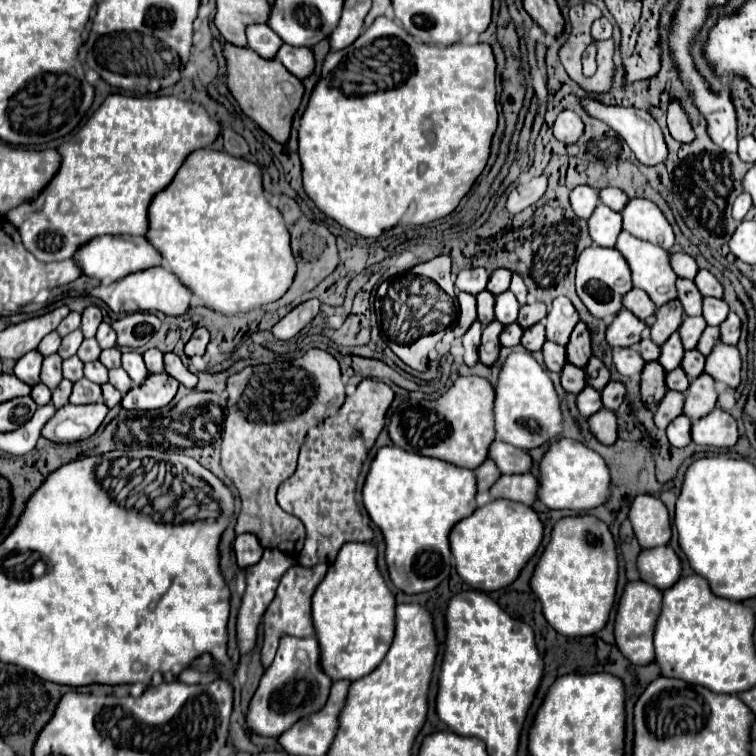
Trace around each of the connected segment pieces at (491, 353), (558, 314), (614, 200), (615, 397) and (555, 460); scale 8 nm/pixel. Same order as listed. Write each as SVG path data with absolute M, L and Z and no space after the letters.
M492 321L490 325L484 327L482 331L482 345L480 345L480 361L488 367L492 367L498 359L498 353L500 353L500 331L504 327L498 323L498 321Z
M556 297L552 303L552 309L544 321L548 341L558 343L558 345L566 345L568 337L570 337L570 333L578 321L580 321L578 311L570 303L570 299L568 297Z
M608 187L608 189L600 191L600 201L614 211L622 211L624 205L628 203L628 195L624 195L624 191L620 191L620 189Z
M610 381L604 391L602 391L602 403L606 409L612 409L616 411L620 407L620 403L624 401L624 395L626 395L626 387L624 383L620 381Z
M574 439L550 443L540 465L540 501L550 509L570 509L576 513L592 511L610 499L610 471L606 461L586 445Z

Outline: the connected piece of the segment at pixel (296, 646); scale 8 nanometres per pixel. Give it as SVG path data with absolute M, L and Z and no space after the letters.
M282 637L278 653L260 679L260 685L250 701L246 717L248 729L264 737L280 737L288 731L288 727L292 727L292 723L304 719L304 715L320 711L320 707L324 707L324 699L328 699L330 687L332 679L320 671L320 647L316 637Z

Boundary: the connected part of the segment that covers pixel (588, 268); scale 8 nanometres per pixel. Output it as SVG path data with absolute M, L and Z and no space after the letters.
M586 247L576 263L576 291L594 317L616 317L622 309L622 297L632 289L632 273L620 251L608 247Z

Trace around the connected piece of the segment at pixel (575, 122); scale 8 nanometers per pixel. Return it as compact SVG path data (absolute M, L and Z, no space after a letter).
M562 111L554 123L554 137L562 143L576 143L584 133L582 119L572 111Z

